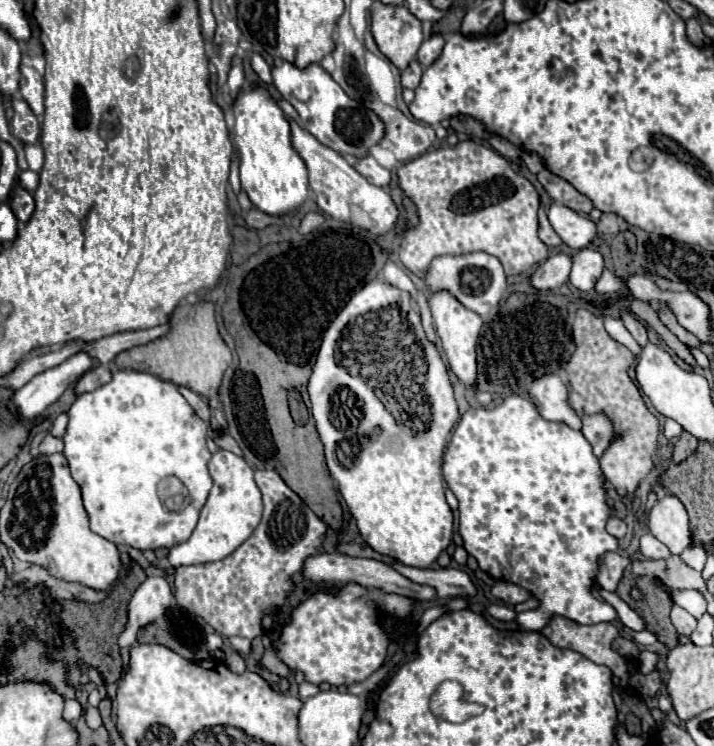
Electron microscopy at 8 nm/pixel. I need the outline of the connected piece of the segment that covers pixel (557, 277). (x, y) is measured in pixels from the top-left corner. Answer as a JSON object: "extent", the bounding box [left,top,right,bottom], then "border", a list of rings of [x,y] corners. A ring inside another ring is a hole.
{"extent":[531,253,571,291],"border":[[[563,253],[553,255],[535,269],[535,273],[531,275],[531,287],[539,291],[559,289],[569,279],[569,271],[571,271],[571,257]]]}

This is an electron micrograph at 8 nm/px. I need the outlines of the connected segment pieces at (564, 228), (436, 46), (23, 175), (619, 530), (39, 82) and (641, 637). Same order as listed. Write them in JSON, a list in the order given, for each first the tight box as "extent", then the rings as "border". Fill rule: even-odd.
[{"extent":[547,203,597,249],"border":[[[551,203],[551,207],[547,209],[547,219],[555,233],[571,249],[587,247],[597,235],[597,227],[589,217],[583,217],[561,203]]]},{"extent":[417,35,445,67],"border":[[[431,35],[429,39],[423,41],[419,53],[417,53],[417,61],[423,65],[423,67],[429,67],[435,63],[435,59],[441,55],[443,51],[443,45],[445,45],[445,39],[441,35]]]},{"extent":[19,171,39,191],"border":[[[21,171],[19,173],[19,183],[27,189],[27,191],[35,191],[37,189],[37,183],[39,183],[39,175],[33,173],[33,171]]]},{"extent":[607,517,627,539],"border":[[[611,517],[609,523],[607,523],[607,531],[609,531],[613,537],[621,539],[621,537],[625,537],[625,533],[627,533],[627,525],[625,525],[625,521],[621,521],[619,517]]]},{"extent":[19,65,43,115],"border":[[[21,65],[21,81],[19,81],[19,93],[21,97],[29,103],[29,107],[33,109],[35,115],[43,115],[43,79],[41,73],[35,71],[29,65]]]},{"extent":[625,629,659,645],"border":[[[625,629],[637,643],[641,643],[641,645],[651,645],[651,643],[655,643],[655,639],[659,639],[657,637],[657,633],[653,633],[653,631],[641,631],[641,633],[635,633],[635,631],[629,631],[629,629]]]}]

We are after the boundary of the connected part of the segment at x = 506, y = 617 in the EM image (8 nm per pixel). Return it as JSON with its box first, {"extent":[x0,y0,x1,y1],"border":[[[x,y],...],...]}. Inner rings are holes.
{"extent":[489,605,517,621],"border":[[[491,605],[489,615],[495,619],[503,619],[503,621],[513,621],[517,617],[517,613],[507,605]]]}

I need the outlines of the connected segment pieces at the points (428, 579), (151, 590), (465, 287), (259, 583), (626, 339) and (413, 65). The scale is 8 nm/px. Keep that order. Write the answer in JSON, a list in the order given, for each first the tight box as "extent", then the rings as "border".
[{"extent":[391,561,475,601],"border":[[[399,561],[391,563],[391,567],[417,585],[433,587],[437,591],[439,601],[447,601],[451,597],[473,597],[475,595],[475,587],[469,575],[461,569],[417,569],[417,567],[403,565]]]},{"extent":[119,577,171,647],"border":[[[149,577],[129,601],[129,623],[119,637],[119,647],[131,647],[137,631],[165,615],[171,605],[171,587],[165,577]]]},{"extent":[425,251,507,315],"border":[[[481,251],[477,253],[467,253],[461,257],[437,257],[431,263],[431,271],[425,277],[427,291],[437,291],[437,289],[449,289],[465,307],[479,315],[487,315],[493,311],[505,297],[507,291],[507,277],[503,271],[503,265],[499,259],[485,255]]]},{"extent":[175,471,327,637],"border":[[[255,471],[257,487],[263,493],[263,519],[253,535],[229,557],[217,563],[179,567],[175,573],[177,605],[205,619],[223,637],[259,637],[261,615],[283,605],[291,591],[291,575],[301,571],[303,561],[317,553],[327,525],[293,493],[277,471]]]},{"extent":[605,317,641,357],"border":[[[605,317],[605,329],[607,329],[607,333],[615,339],[615,341],[619,341],[619,343],[623,343],[631,353],[635,353],[635,357],[639,357],[639,353],[641,353],[641,347],[637,345],[637,341],[633,339],[633,335],[625,329],[625,325],[621,323],[621,319],[615,319],[615,317]]]},{"extent":[401,61,423,89],"border":[[[411,61],[409,67],[401,71],[401,85],[405,89],[417,89],[417,85],[421,81],[421,75],[423,75],[423,67],[417,61]]]}]

